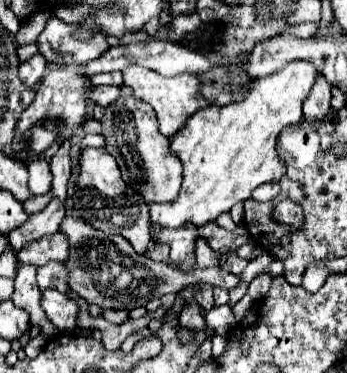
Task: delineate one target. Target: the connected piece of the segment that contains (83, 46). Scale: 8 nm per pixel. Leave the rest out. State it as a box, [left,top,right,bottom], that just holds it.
[37,17,109,65]

